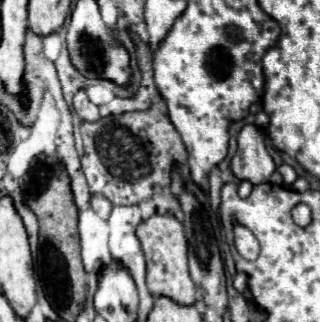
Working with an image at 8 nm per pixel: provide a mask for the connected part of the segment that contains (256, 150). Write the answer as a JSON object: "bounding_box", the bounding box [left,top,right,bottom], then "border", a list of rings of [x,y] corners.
{"bounding_box":[232,126,276,186],"border":[[[244,126],[238,134],[238,152],[232,158],[232,174],[238,180],[248,180],[254,186],[266,184],[276,172],[276,164],[266,150],[264,132],[256,126]]]}

